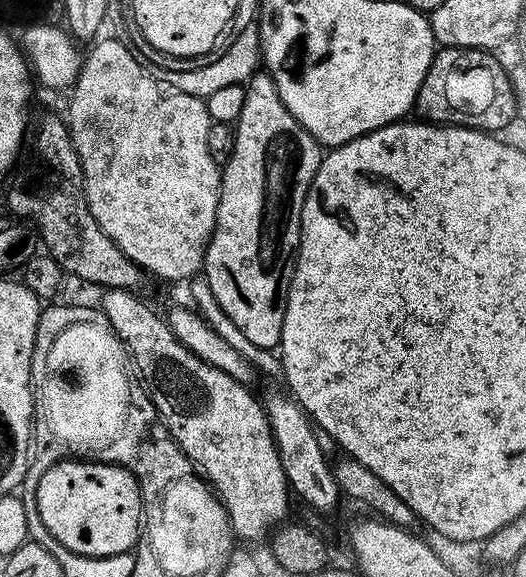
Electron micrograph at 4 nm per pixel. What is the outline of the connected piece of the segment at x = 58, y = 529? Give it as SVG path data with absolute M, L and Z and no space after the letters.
M68 458L44 468L38 480L33 506L57 542L82 556L112 556L136 547L141 535L139 485L127 469Z

